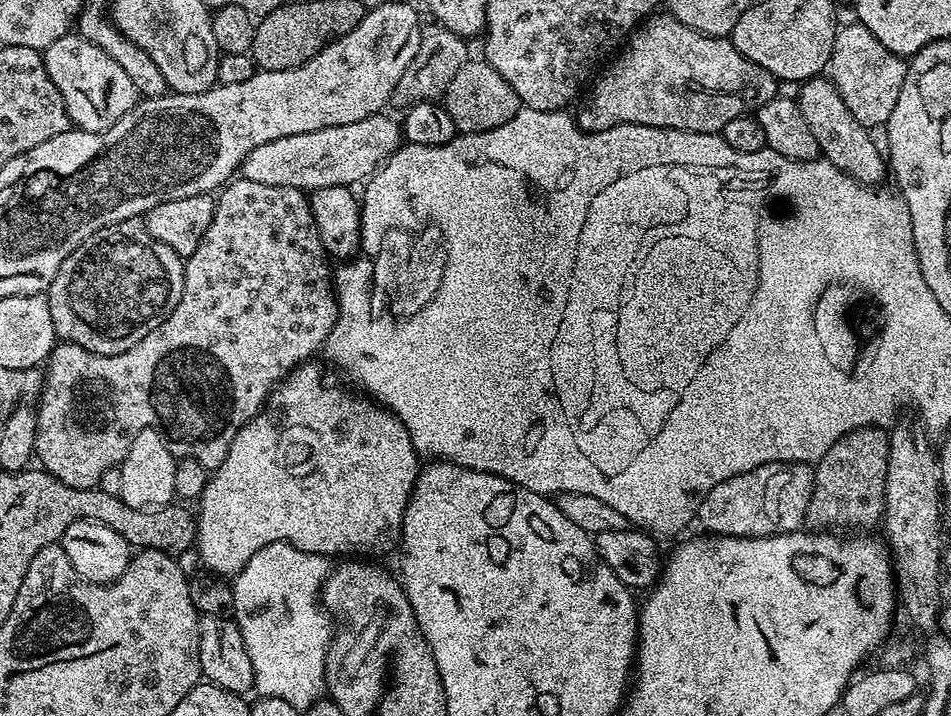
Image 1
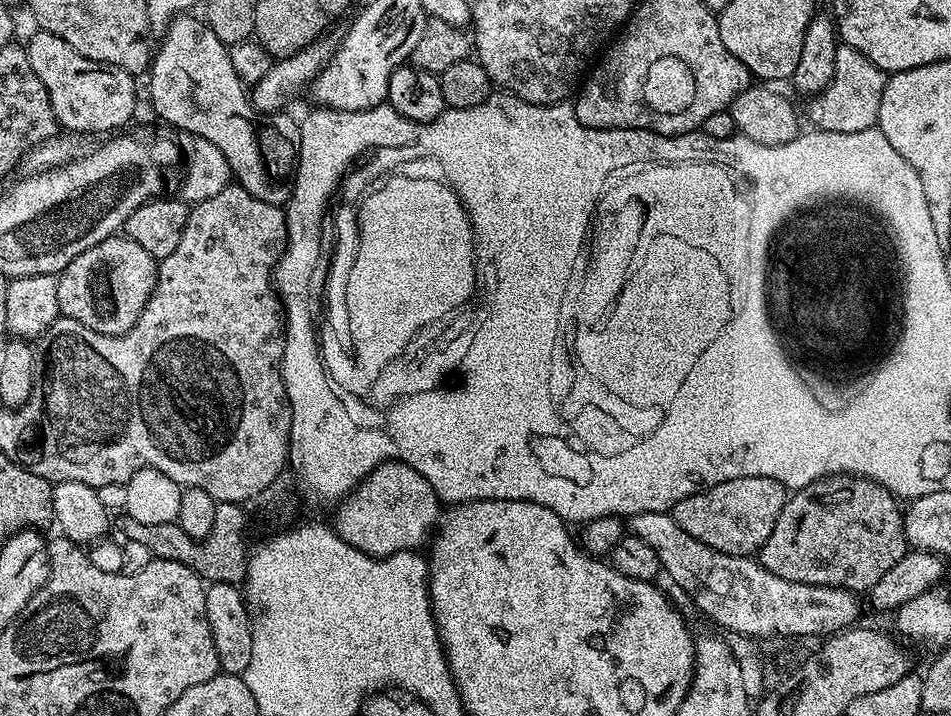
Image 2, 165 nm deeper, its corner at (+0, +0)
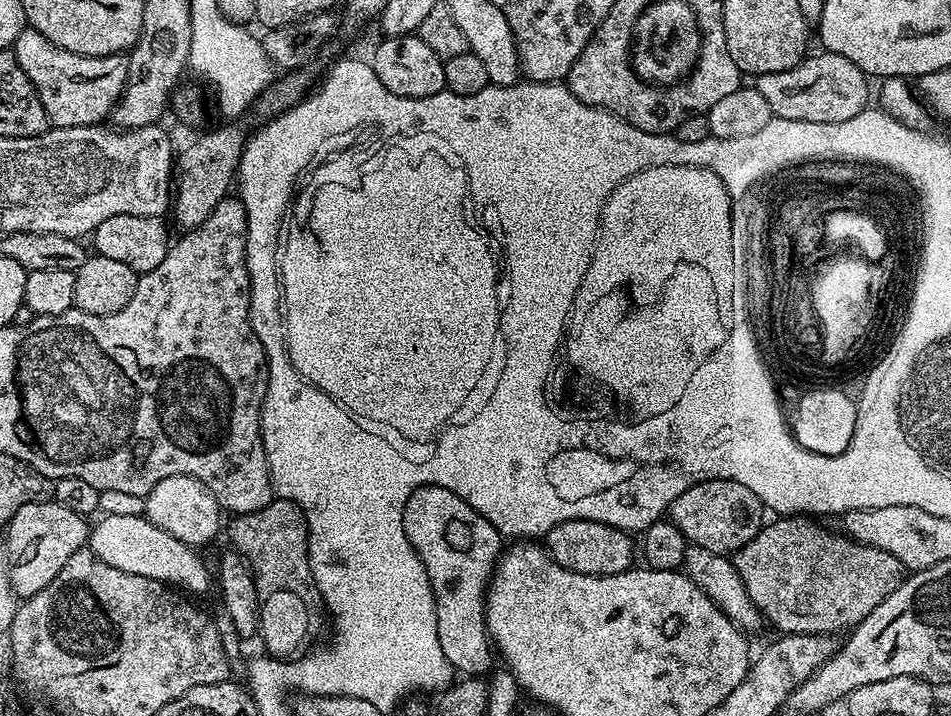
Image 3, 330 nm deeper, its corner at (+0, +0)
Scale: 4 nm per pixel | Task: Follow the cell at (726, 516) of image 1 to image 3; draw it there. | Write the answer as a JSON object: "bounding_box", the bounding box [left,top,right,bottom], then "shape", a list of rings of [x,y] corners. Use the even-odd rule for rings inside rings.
{"bounding_box":[670,480,766,554],"shape":[[[707,480],[690,486],[686,494],[678,494],[678,498],[674,498],[670,519],[674,526],[678,526],[678,530],[682,530],[689,545],[711,552],[731,554],[758,535],[766,523],[766,509],[754,490],[746,490],[746,486],[738,482]]]}

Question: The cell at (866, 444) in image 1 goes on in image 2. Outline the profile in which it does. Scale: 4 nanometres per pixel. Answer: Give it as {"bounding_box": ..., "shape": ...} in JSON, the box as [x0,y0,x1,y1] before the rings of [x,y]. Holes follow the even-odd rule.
{"bounding_box":[758,476,910,593],"shape":[[[829,476],[816,480],[810,486],[797,488],[785,499],[782,514],[770,530],[770,538],[758,549],[760,565],[778,578],[814,586],[844,588],[847,592],[867,593],[910,550],[904,537],[904,514],[897,497],[889,488],[883,488],[863,476]]]}

